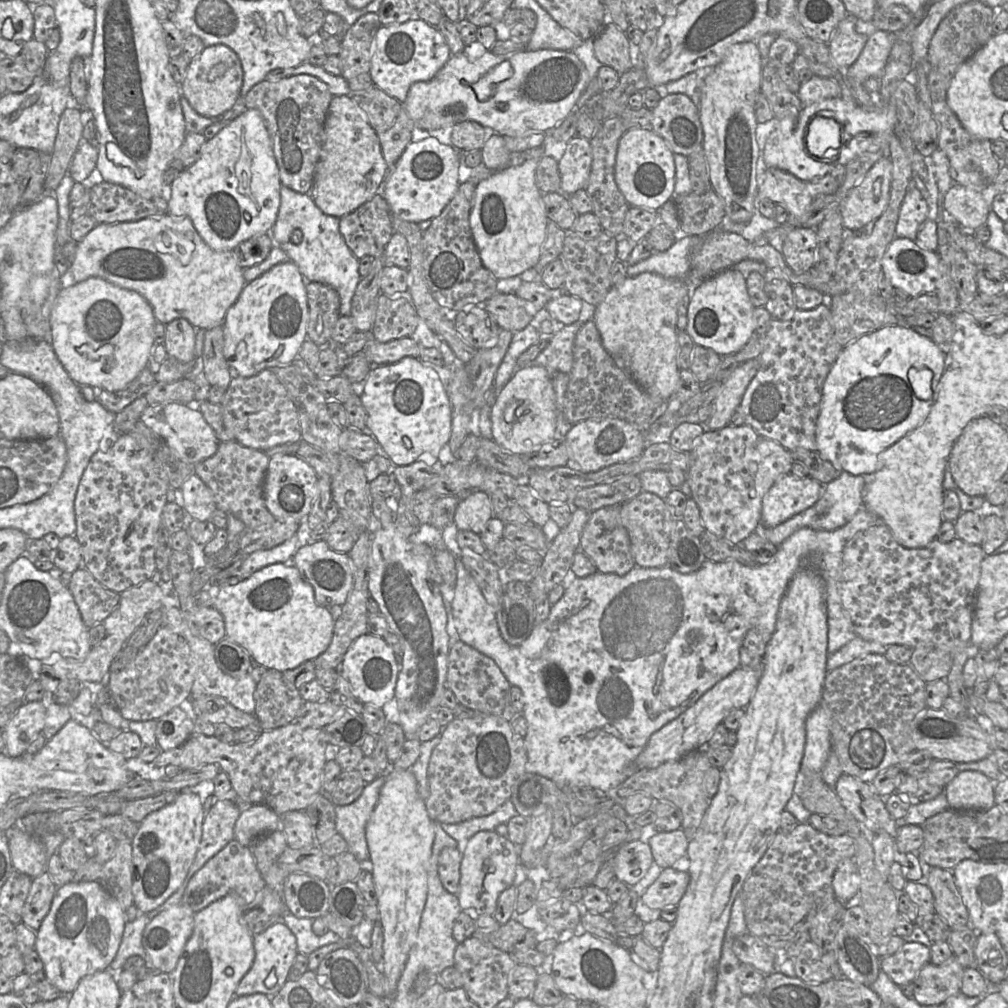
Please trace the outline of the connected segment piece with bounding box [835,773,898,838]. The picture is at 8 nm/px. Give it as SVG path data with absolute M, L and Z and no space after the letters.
M843 773L838 779L835 792L843 806L871 831L885 831L893 838L898 825L885 806L884 797L878 795L872 783Z

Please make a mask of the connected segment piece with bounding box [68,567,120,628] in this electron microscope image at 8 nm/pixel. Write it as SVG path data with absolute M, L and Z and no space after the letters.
M85 567L71 574L68 589L88 628L103 623L120 601L119 593L102 586Z

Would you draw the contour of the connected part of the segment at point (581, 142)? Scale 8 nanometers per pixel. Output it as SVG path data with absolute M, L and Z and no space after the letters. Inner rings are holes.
M574 136L566 143L565 152L558 162L560 192L571 195L586 189L592 165L592 148L589 140Z

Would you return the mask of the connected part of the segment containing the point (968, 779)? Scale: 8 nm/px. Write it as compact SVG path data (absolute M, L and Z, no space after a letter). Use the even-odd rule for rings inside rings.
M978 771L959 772L944 792L953 810L983 811L996 805L992 779Z

